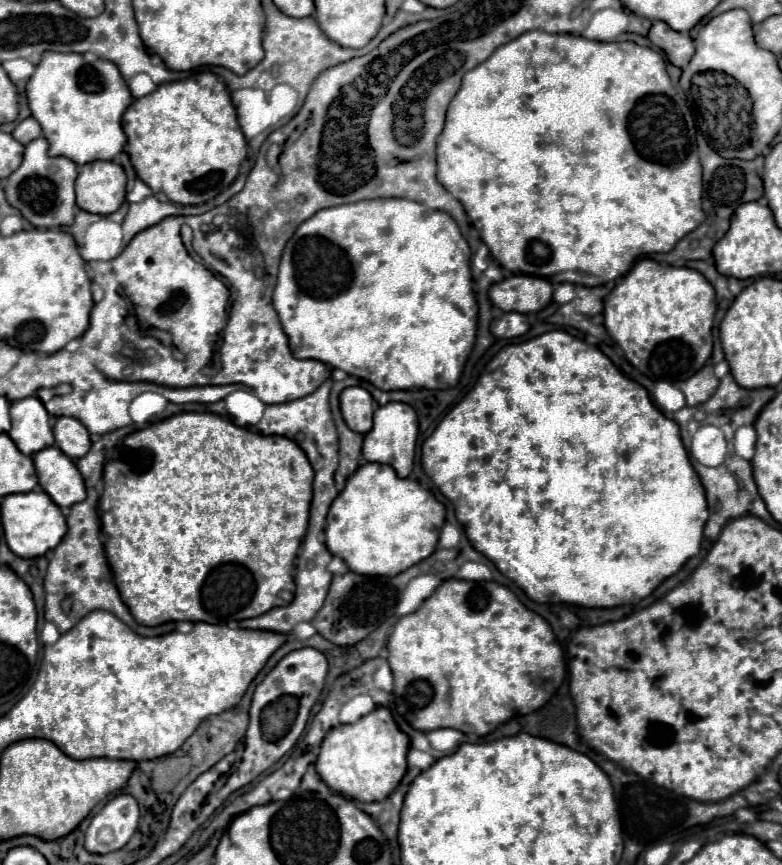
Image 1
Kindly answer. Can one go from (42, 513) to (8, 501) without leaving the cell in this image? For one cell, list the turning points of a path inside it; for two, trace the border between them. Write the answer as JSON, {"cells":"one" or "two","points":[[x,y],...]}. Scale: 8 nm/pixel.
{"cells":"one","points":[[21,514]]}

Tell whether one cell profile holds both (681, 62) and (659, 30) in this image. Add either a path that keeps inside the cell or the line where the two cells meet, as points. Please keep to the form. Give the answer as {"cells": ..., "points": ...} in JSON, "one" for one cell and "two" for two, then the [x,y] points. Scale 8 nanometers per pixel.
{"cells":"one","points":[[669,46]]}

